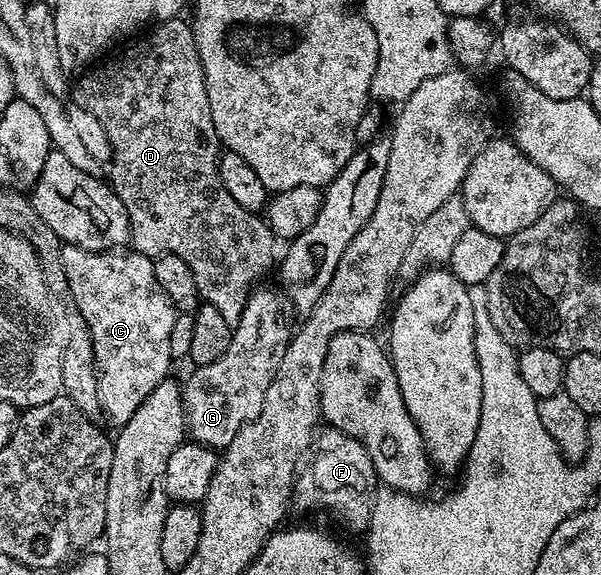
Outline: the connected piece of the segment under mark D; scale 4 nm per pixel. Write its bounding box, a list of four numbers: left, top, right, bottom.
[70,18,278,326]

